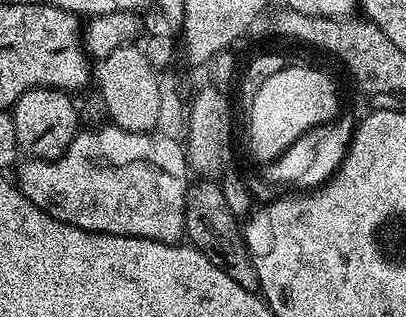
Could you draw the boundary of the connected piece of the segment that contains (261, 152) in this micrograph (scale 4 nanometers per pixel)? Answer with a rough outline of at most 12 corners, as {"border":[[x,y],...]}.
{"border":[[286,65],[249,101],[263,165],[329,123],[330,75]]}

